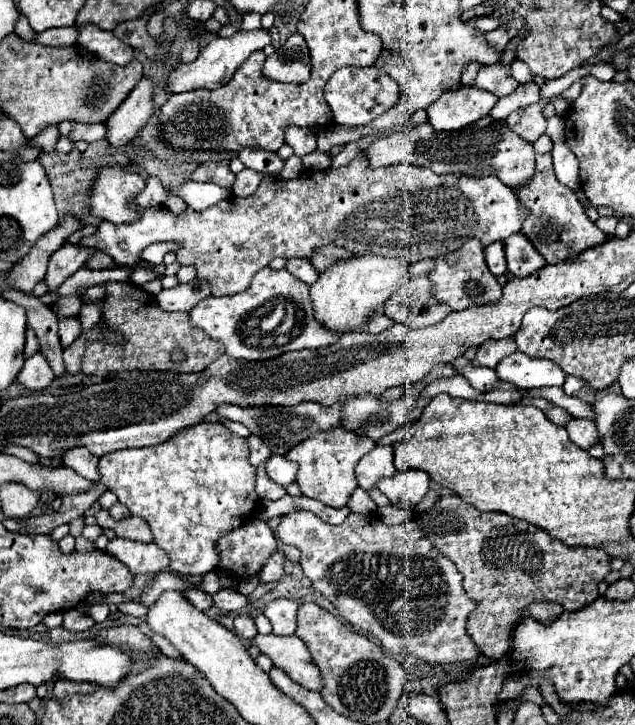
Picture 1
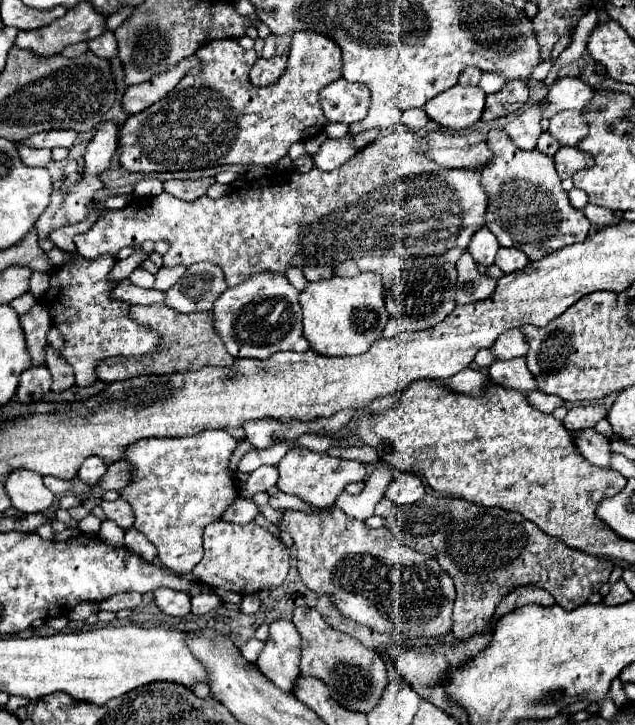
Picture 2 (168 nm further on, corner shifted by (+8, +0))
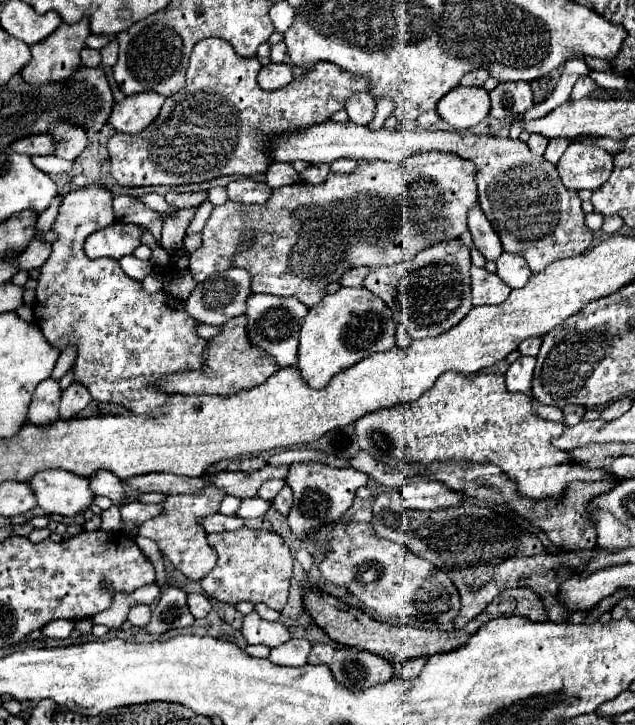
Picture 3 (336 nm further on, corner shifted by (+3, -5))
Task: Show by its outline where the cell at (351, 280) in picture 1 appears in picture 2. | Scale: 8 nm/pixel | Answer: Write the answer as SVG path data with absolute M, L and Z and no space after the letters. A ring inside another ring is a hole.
M359 273L351 279L333 277L309 283L299 293L299 303L303 309L303 335L309 341L309 347L325 357L365 353L383 337L383 329L389 321L389 313L383 305L383 279L377 273Z

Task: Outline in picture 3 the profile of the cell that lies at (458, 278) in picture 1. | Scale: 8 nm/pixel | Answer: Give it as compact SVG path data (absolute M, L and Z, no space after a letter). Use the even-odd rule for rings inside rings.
M472 264L470 278L472 278L470 288L474 306L502 304L510 294L510 288L496 274L490 274L486 268L478 268Z

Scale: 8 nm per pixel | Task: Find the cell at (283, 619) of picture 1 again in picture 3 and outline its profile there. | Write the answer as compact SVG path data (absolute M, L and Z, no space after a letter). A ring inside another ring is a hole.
M292 638L270 650L268 660L280 666L304 666L310 652L310 642L306 638Z

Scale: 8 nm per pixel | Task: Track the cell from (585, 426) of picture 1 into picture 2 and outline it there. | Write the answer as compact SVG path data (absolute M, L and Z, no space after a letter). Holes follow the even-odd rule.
M583 429L575 433L575 445L585 455L585 459L599 467L611 467L611 447L609 441L595 429Z

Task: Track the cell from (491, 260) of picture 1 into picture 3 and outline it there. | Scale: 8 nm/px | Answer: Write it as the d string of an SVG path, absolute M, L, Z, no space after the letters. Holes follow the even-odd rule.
M480 206L474 208L474 212L470 212L468 228L470 228L470 234L472 234L476 250L480 250L486 260L496 262L498 256L504 250L502 250L502 244L498 240L498 234L492 230L490 222L486 222L486 216L480 212Z

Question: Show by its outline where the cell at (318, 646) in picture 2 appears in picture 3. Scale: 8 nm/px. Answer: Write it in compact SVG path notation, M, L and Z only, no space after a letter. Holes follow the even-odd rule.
M318 642L312 644L308 662L326 664L332 670L334 680L352 692L384 684L394 676L388 660L358 648L334 648Z

